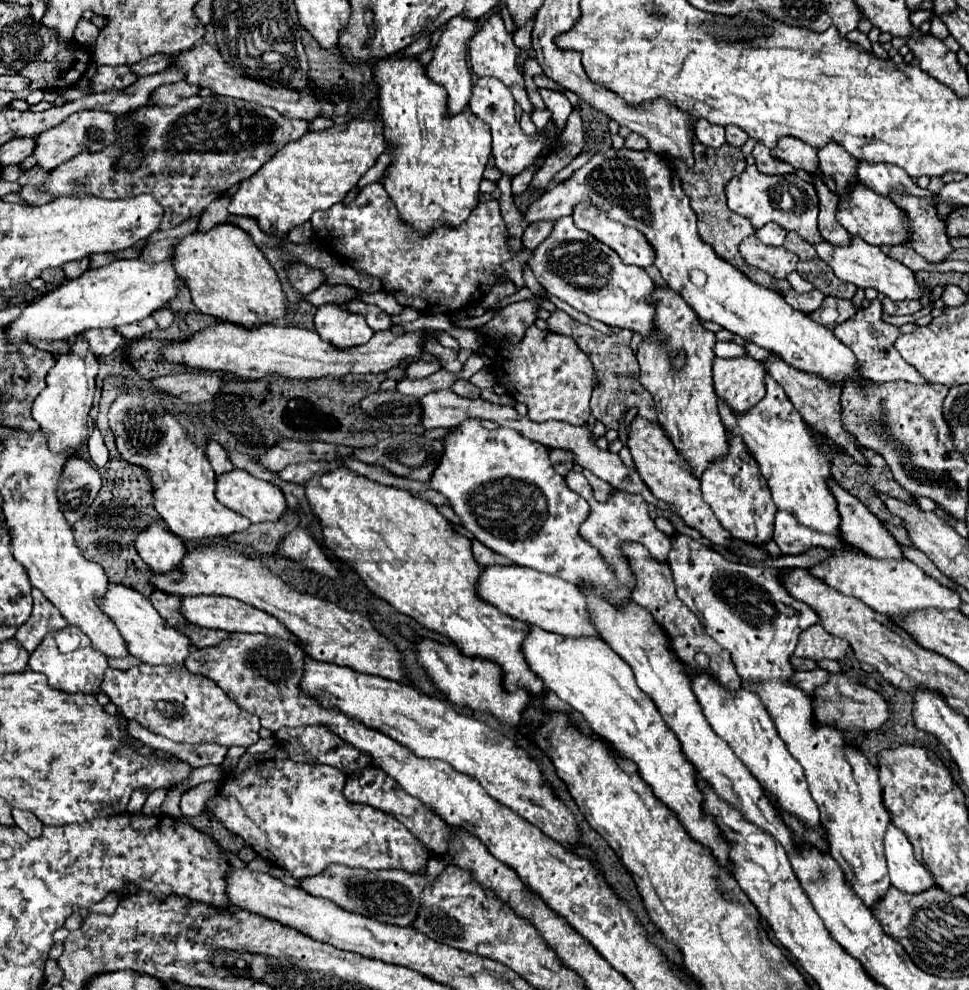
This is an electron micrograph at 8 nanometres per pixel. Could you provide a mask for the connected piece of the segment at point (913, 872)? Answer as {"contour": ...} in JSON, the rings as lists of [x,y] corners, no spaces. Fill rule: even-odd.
{"contour":[[[889,824],[885,838],[885,858],[887,858],[887,868],[889,868],[889,878],[895,888],[901,892],[917,894],[927,888],[931,888],[933,876],[923,868],[923,864],[917,862],[913,854],[913,846],[905,832],[901,832],[897,826]]]}

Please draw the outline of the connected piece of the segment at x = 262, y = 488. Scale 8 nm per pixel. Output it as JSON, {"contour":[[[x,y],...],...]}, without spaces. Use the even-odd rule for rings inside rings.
{"contour":[[[233,468],[231,472],[217,478],[217,500],[223,506],[235,510],[237,514],[249,518],[253,524],[277,522],[287,514],[287,502],[285,502],[281,488],[271,484],[271,482],[259,480],[259,478],[251,476],[247,470],[241,470],[241,468]]]}

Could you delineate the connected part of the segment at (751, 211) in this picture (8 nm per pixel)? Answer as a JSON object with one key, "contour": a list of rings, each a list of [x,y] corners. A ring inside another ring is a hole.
{"contour":[[[747,166],[745,172],[737,178],[733,178],[727,184],[727,206],[739,214],[751,220],[755,228],[767,224],[767,222],[777,222],[783,226],[787,232],[793,230],[801,238],[809,240],[811,244],[823,242],[823,236],[817,230],[817,214],[819,214],[819,196],[817,190],[811,182],[799,180],[795,174],[785,174],[785,176],[769,176],[759,172],[755,166]]]}

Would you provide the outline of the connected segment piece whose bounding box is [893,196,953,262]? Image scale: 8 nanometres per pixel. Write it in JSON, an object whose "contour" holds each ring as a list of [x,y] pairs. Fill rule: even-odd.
{"contour":[[[905,196],[905,200],[893,200],[899,208],[909,212],[913,220],[913,248],[929,262],[943,262],[953,252],[949,238],[945,236],[945,222],[925,204],[915,200],[915,196]]]}

